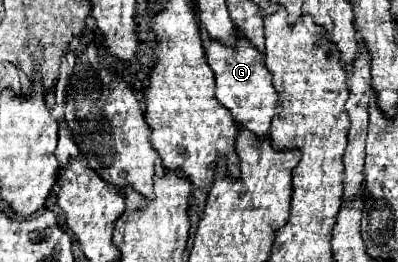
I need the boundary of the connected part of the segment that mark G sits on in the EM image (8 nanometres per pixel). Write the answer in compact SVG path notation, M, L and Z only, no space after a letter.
M236 28L234 44L228 46L226 42L222 44L220 40L212 38L206 48L206 58L216 76L216 98L220 100L220 104L232 112L238 124L246 126L256 136L268 134L270 122L276 114L278 94L272 86L270 70L264 66L264 54L256 46L252 46L250 40Z

